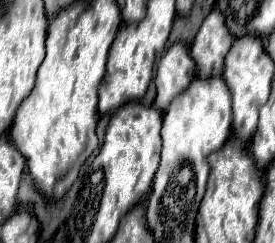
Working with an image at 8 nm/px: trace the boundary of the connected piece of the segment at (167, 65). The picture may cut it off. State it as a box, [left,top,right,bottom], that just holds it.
[154,43,196,111]

